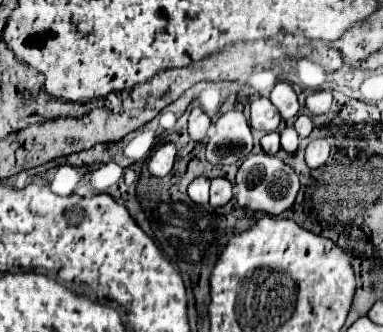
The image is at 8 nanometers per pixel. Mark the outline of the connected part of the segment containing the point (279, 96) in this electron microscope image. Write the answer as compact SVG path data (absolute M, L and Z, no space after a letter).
M277 82L269 98L271 98L271 102L277 106L277 110L281 112L283 120L289 120L289 118L297 116L299 102L297 102L297 94L295 94L295 90L291 88L291 84L287 84L287 82Z

